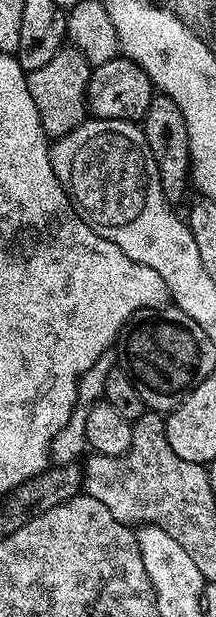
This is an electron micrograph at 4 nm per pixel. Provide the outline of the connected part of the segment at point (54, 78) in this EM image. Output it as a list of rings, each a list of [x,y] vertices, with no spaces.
[[[64,46],[49,58],[49,62],[45,62],[45,66],[27,73],[29,94],[33,94],[33,102],[37,102],[37,114],[41,114],[41,126],[48,138],[69,134],[88,119],[87,87],[92,67],[81,50]]]

